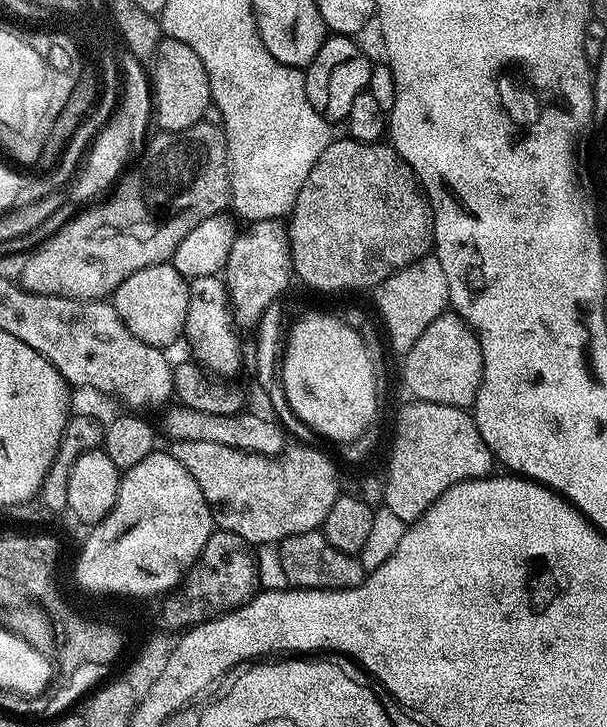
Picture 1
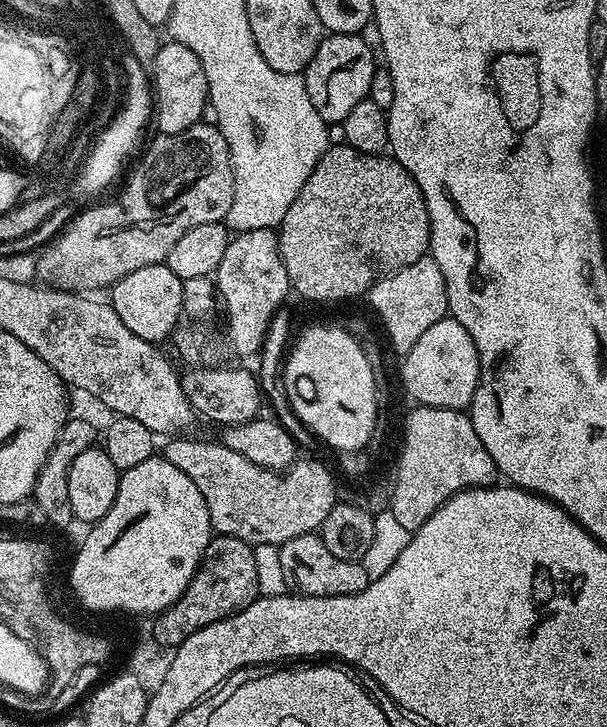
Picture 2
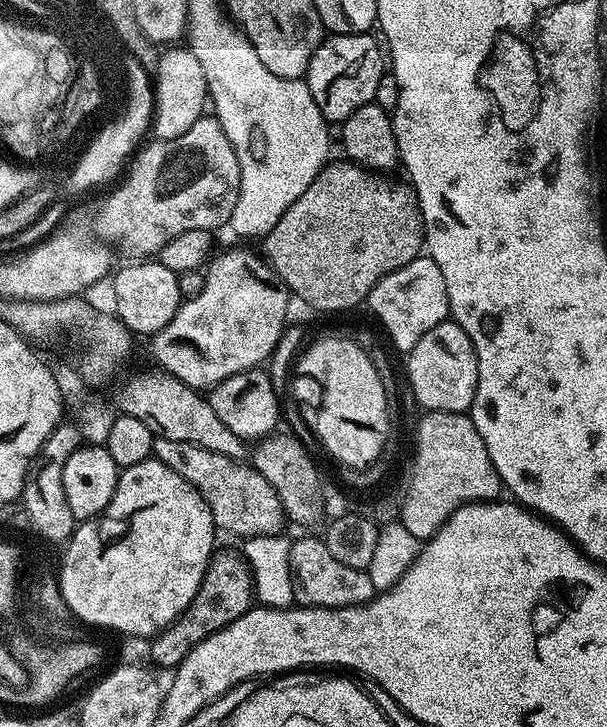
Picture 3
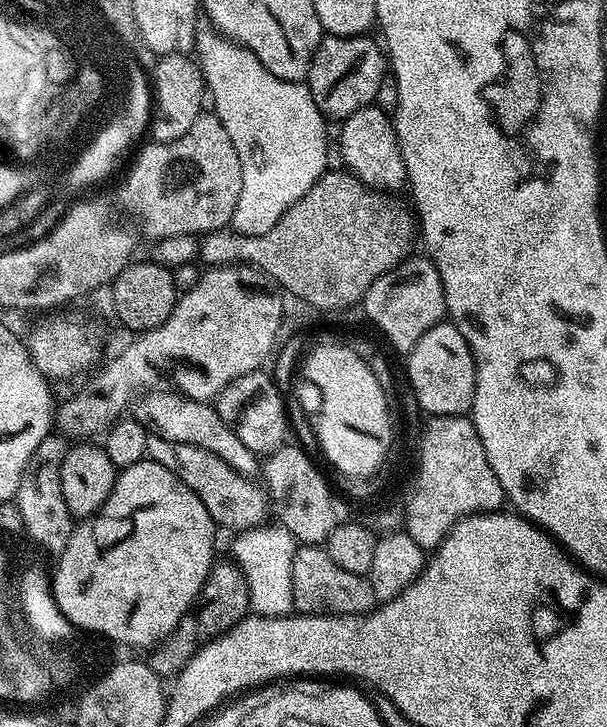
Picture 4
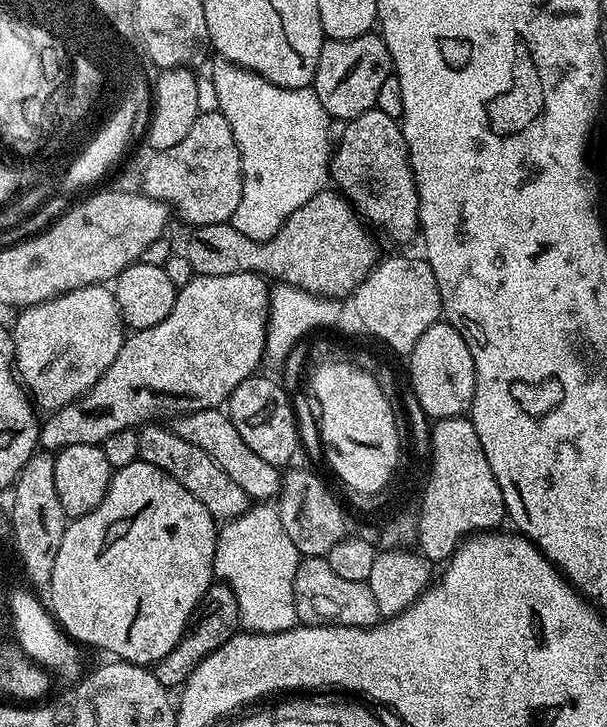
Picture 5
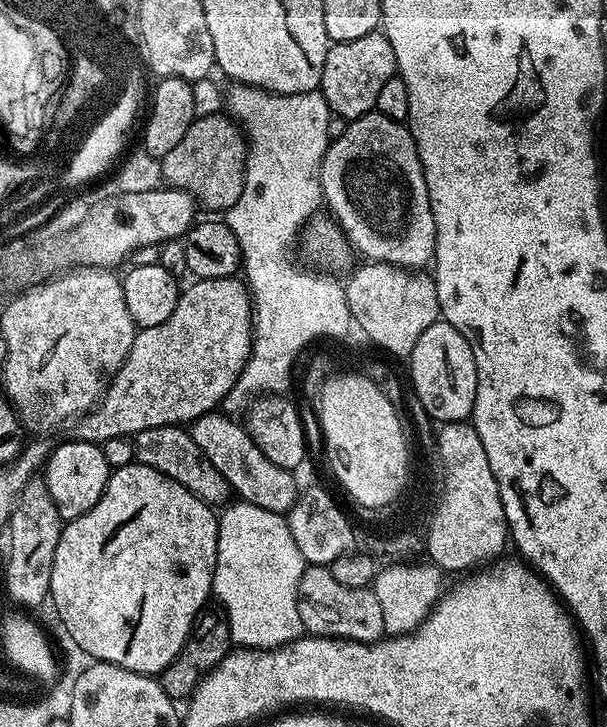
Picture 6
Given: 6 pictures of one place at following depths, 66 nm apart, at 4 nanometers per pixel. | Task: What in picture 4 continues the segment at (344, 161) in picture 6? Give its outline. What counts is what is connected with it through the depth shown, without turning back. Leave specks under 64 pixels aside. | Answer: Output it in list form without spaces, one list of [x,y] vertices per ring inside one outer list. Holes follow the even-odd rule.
[[[369,106],[350,114],[339,125],[340,152],[344,155],[347,171],[353,176],[385,194],[396,194],[405,187],[408,172],[404,168],[404,159],[400,153],[400,143],[396,137],[393,117],[381,108]]]

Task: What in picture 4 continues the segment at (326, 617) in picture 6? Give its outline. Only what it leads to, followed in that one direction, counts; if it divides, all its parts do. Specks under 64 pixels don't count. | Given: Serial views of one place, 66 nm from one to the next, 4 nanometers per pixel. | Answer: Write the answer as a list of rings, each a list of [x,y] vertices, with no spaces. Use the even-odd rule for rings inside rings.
[[[306,544],[297,547],[292,571],[293,609],[300,614],[331,614],[334,616],[363,616],[377,607],[374,586],[367,576],[350,574],[342,570],[334,558],[330,558],[327,547]]]

